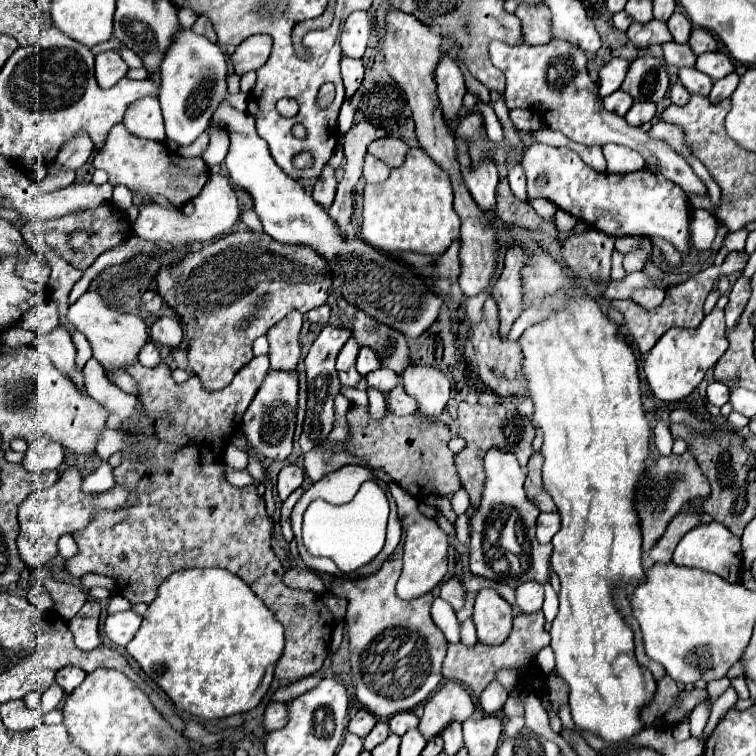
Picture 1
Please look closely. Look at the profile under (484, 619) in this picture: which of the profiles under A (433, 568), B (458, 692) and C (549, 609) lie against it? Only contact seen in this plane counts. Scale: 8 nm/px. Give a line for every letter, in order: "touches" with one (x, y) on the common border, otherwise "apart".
A: apart
B: apart
C: apart

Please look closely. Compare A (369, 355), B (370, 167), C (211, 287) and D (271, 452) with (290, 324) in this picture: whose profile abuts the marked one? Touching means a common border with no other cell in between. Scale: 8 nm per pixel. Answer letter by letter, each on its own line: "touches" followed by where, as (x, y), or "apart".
A: apart
B: apart
C: touches (284, 317)
D: touches (282, 371)

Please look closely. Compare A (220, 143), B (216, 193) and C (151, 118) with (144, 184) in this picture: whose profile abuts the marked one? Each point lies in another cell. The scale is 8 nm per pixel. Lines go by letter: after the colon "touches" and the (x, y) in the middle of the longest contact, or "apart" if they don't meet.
A: touches (204, 162)
B: touches (202, 187)
C: touches (138, 135)

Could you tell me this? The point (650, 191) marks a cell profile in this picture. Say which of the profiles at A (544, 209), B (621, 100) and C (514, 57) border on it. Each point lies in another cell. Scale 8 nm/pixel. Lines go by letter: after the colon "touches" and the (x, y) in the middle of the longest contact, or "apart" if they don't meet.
A: touches (545, 199)
B: apart
C: touches (672, 180)

